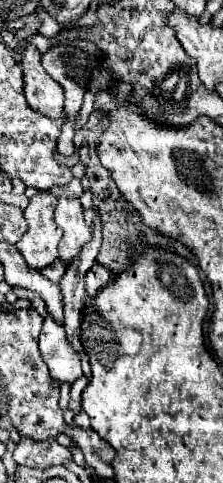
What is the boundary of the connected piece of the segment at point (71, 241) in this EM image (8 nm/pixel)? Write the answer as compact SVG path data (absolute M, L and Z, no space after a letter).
M59 199L57 209L55 209L55 223L59 227L63 227L63 237L59 243L59 261L65 263L65 267L73 265L73 259L81 253L83 245L91 239L91 229L85 225L83 221L83 209L81 209L81 201L79 199Z

